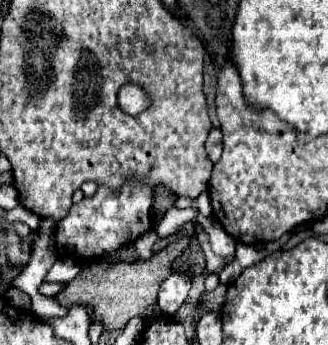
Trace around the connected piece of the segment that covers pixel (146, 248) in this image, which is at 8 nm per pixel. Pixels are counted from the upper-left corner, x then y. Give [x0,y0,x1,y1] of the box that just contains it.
[136,229,157,260]

